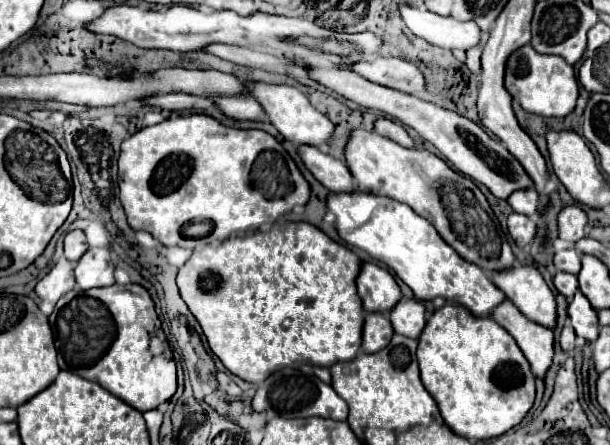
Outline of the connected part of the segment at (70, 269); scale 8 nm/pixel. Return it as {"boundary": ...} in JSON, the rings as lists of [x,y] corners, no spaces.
{"boundary":[[[60,257],[58,263],[48,271],[48,275],[38,281],[36,295],[40,299],[56,303],[72,287],[74,287],[74,265],[66,257]]]}

